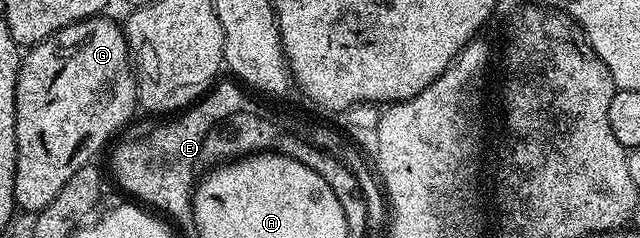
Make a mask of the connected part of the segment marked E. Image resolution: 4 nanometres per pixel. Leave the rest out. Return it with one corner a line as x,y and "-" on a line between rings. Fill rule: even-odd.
217,83
199,103
176,118
176,128
160,132
152,144
130,142
119,145
118,162
126,166
126,188
130,195
137,196
132,198
165,217
173,216
176,220
183,216
191,217
198,178
225,162
237,159
232,146
227,144
233,140
232,136
240,136
236,116
240,116
240,112
252,112
256,105
239,83
231,83
-
232,124
236,124
236,128
232,128

